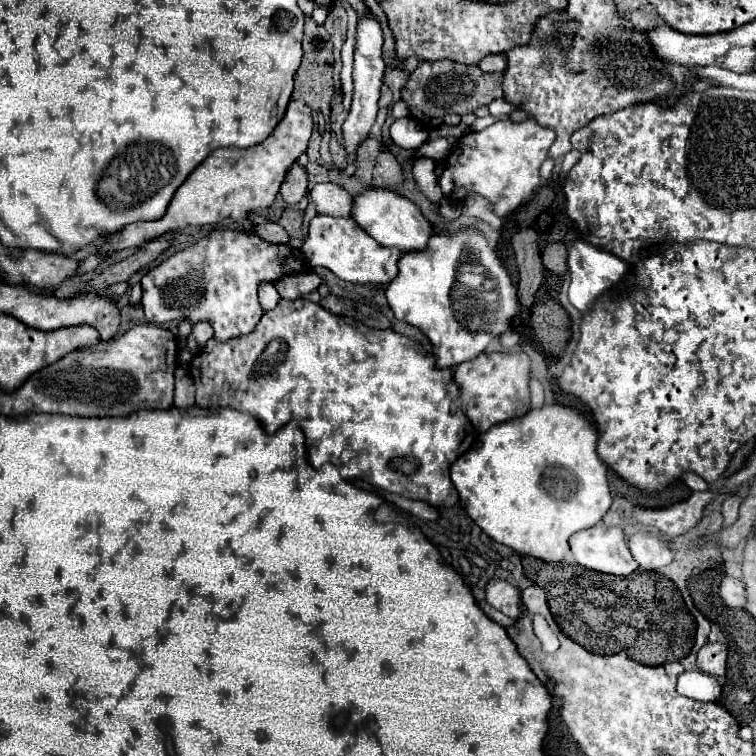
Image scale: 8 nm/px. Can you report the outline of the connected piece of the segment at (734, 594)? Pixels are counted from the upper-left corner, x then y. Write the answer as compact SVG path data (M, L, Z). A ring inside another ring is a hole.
M725 576L719 586L719 596L727 606L743 608L745 606L745 584L737 578Z

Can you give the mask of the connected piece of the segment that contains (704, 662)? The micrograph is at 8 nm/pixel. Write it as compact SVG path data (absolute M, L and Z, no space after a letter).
M707 642L697 654L697 666L711 676L725 676L727 674L725 662L727 662L727 644Z

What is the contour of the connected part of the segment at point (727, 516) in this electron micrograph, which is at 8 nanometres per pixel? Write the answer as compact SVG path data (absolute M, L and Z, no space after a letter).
M729 494L729 498L723 502L723 526L729 526L737 520L741 502L743 502L743 498L739 498L735 494Z

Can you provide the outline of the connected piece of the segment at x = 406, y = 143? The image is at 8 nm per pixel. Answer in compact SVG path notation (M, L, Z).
M399 118L391 124L391 140L399 148L419 148L429 138L427 130L421 130L419 124L411 118Z

